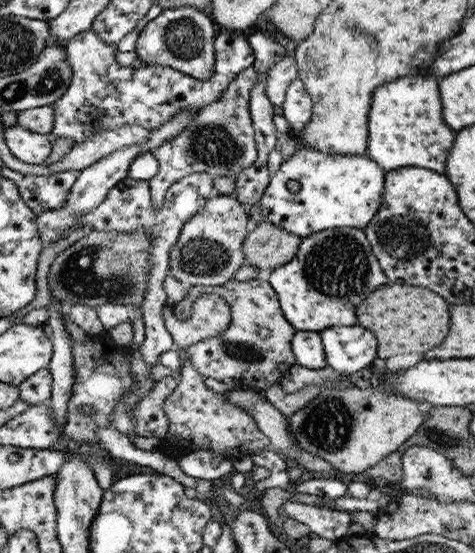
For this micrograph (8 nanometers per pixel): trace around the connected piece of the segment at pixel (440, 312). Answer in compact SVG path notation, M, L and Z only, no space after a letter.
M408 284L382 286L356 306L356 316L364 328L376 334L380 358L428 352L444 342L451 323L450 304L444 298L421 286Z

